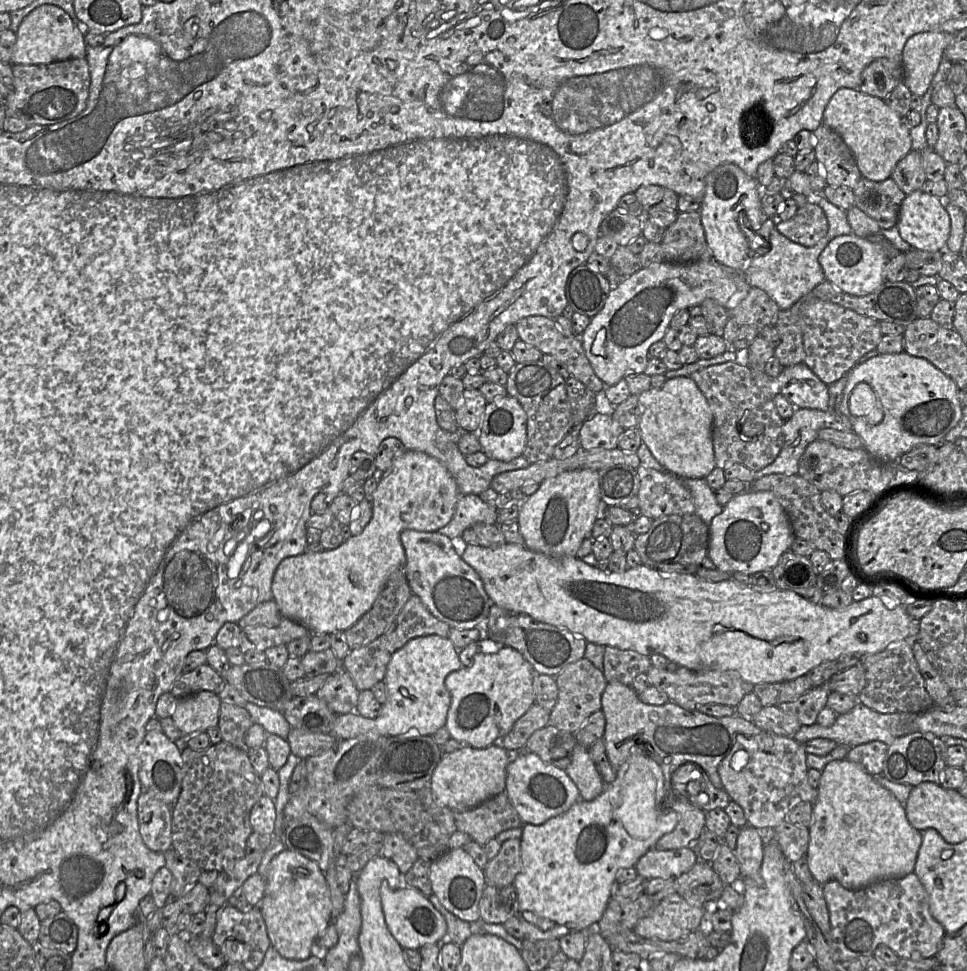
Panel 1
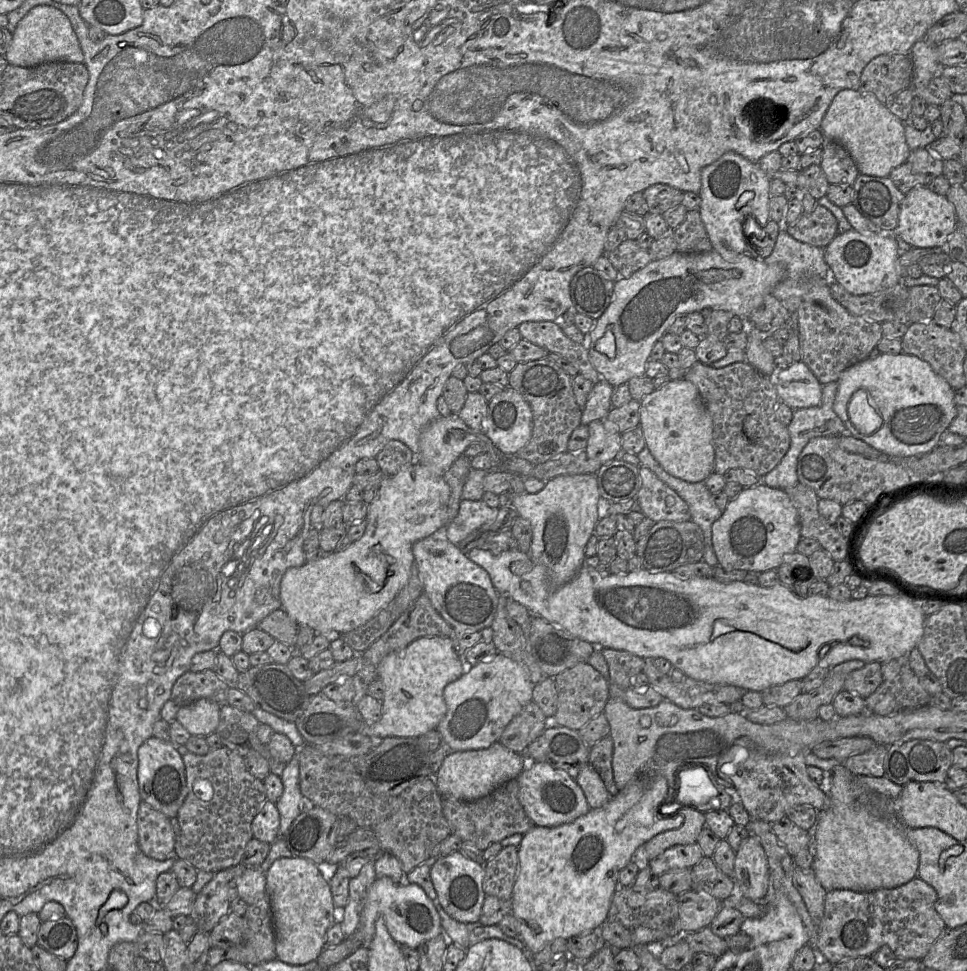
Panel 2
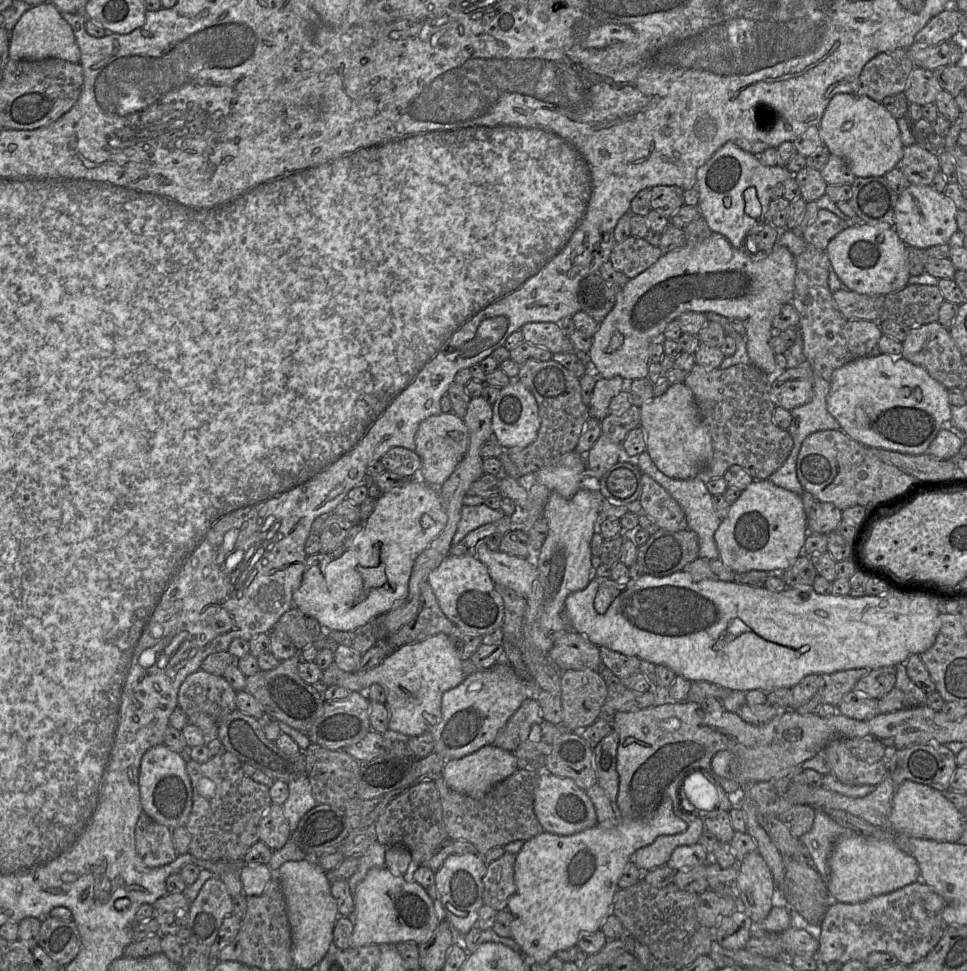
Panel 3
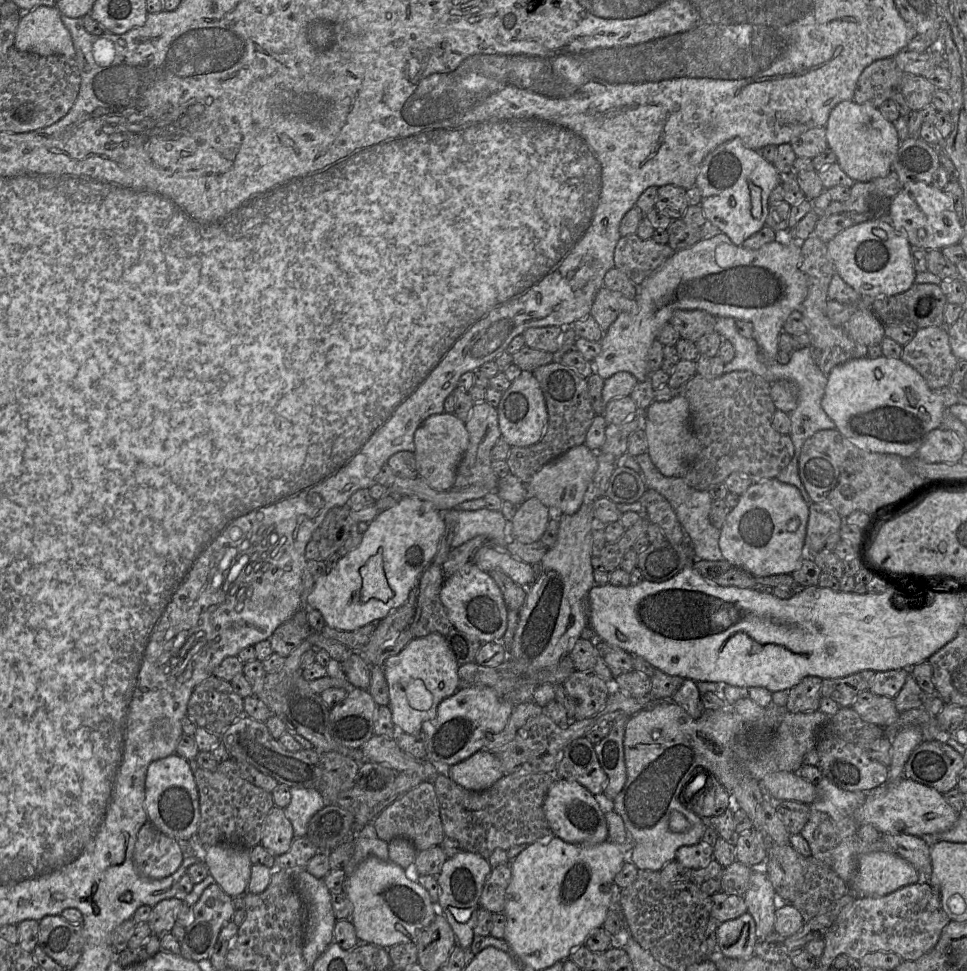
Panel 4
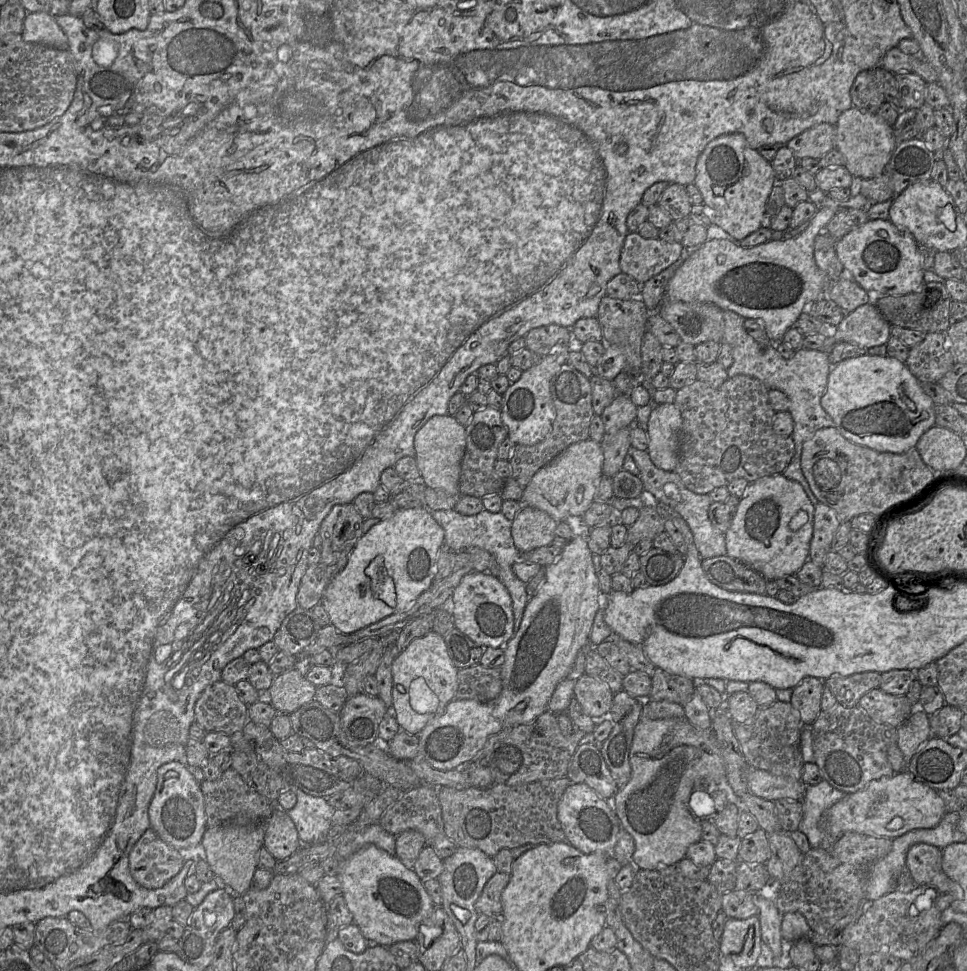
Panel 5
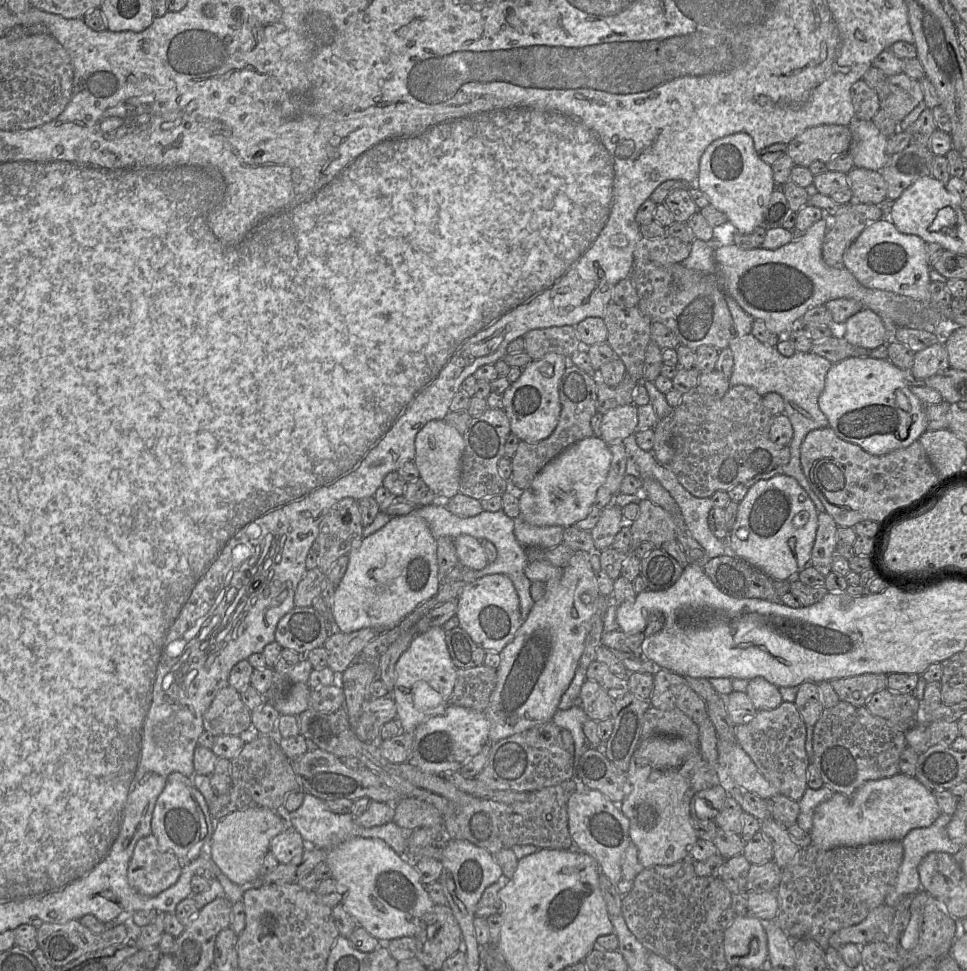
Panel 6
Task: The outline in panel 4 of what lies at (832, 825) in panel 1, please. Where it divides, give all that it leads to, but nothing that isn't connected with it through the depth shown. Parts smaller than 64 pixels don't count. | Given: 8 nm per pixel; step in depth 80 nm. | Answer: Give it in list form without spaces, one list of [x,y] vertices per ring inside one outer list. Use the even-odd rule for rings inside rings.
[[[870,852],[858,858],[850,892],[856,898],[881,897],[915,884],[920,875],[915,867],[893,852]]]

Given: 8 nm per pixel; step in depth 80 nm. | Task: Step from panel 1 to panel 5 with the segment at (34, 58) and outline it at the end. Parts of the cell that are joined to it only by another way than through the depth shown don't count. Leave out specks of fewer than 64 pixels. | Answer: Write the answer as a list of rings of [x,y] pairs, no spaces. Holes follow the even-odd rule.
[[[46,12],[28,13],[24,19],[22,38],[26,42],[40,43],[49,47],[68,50],[66,34],[54,16]]]

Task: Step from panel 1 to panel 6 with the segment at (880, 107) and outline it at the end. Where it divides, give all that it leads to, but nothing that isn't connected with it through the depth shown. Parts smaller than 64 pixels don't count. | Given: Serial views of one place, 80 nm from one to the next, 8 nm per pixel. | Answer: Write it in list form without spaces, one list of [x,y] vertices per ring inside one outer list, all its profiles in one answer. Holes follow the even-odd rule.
[[[854,116],[848,128],[852,136],[848,152],[852,156],[855,168],[881,173],[889,158],[886,154],[888,138],[871,120],[862,120]]]

